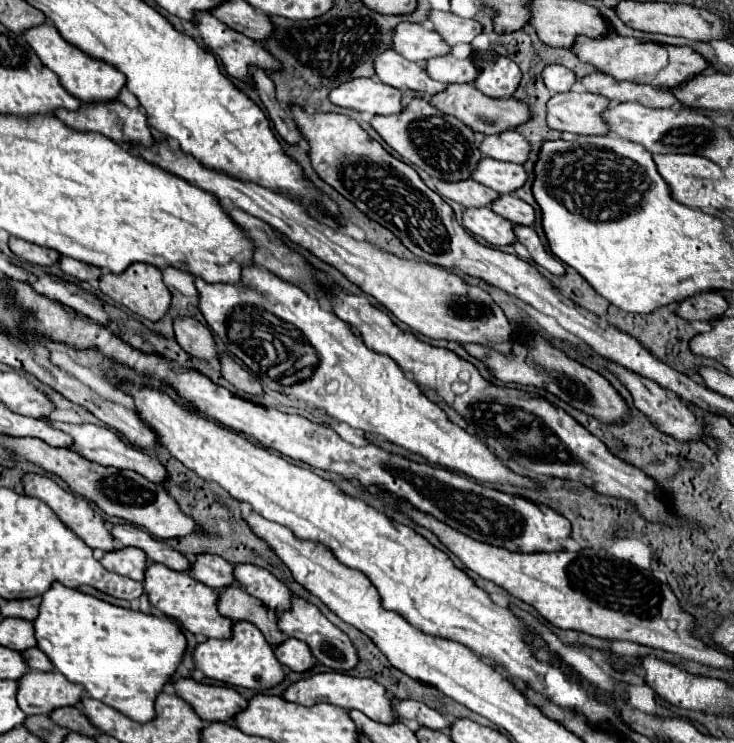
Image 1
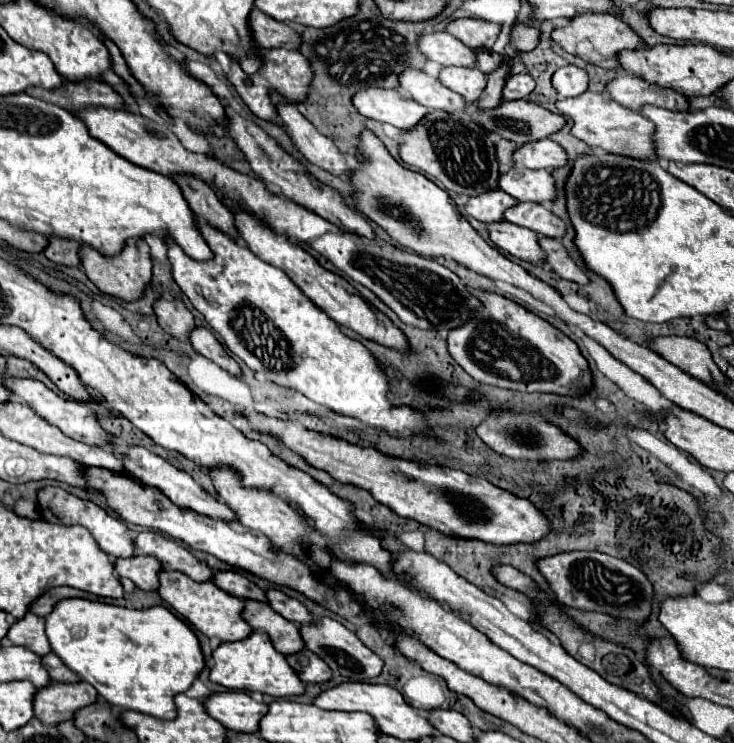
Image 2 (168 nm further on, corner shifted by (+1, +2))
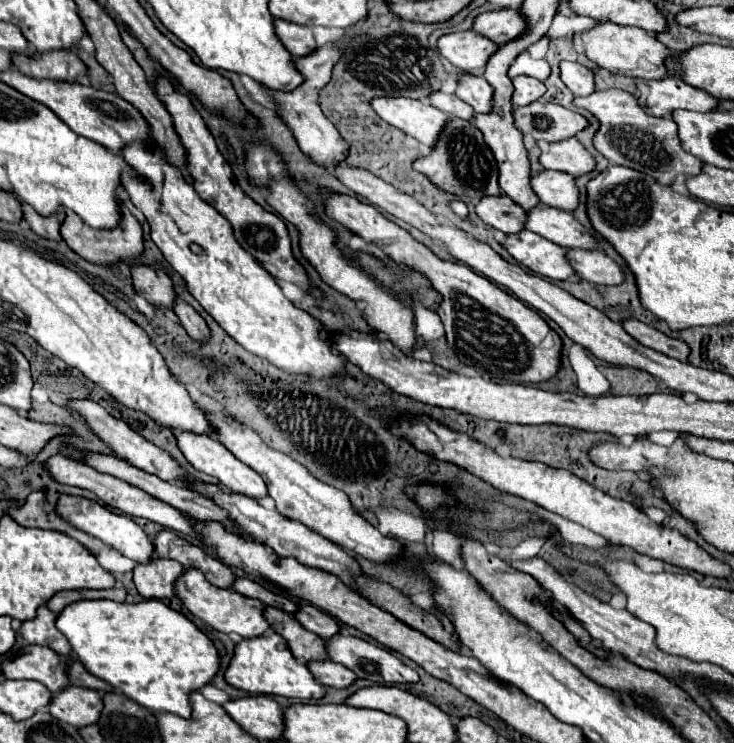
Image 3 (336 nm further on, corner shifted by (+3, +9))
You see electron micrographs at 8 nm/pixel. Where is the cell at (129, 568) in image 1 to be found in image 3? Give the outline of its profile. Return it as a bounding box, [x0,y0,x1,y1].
[133,558,185,598]

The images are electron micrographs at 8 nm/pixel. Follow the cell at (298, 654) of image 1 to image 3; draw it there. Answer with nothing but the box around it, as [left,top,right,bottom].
[307,660,355,688]

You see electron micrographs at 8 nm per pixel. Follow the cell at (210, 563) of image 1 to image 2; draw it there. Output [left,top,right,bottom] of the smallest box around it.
[213,569,265,601]

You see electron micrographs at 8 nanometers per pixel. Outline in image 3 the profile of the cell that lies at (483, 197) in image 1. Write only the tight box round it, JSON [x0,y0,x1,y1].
[475,194,525,234]

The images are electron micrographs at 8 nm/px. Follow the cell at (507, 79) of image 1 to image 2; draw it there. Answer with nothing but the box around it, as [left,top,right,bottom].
[503,73,535,101]

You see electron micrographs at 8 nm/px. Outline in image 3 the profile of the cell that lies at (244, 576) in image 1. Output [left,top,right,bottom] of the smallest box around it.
[295,604,341,640]

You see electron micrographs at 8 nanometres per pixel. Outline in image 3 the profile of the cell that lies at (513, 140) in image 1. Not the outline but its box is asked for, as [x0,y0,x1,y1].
[539,138,595,178]

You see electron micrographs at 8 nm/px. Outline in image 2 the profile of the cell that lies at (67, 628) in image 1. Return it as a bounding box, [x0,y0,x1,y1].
[45,599,205,719]

